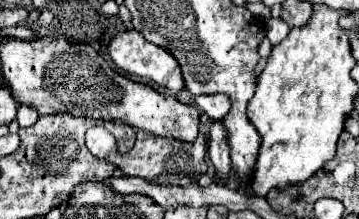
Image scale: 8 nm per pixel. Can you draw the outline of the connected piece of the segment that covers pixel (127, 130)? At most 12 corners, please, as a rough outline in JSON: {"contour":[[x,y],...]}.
{"contour":[[120,120],[108,124],[116,136],[120,154],[130,152],[136,142],[134,128]]}

